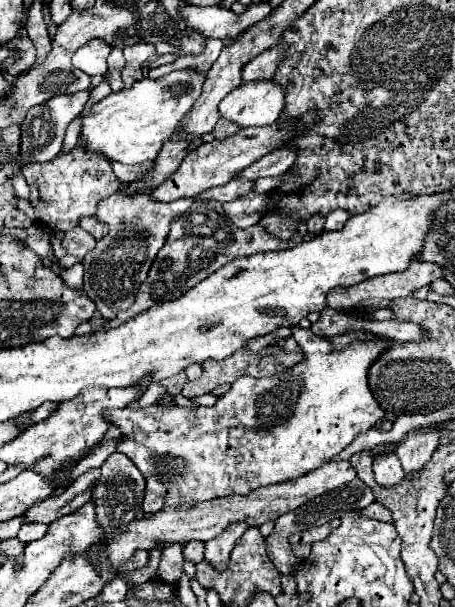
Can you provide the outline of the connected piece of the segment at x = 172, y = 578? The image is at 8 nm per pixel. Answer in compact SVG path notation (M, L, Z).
M162 542L158 550L162 552L160 558L160 578L164 582L176 582L182 576L182 562L184 562L184 546L186 542Z

